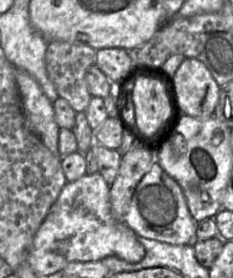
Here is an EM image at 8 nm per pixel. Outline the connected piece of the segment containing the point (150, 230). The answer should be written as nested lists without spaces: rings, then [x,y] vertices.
[[[155,161],[131,197],[123,222],[136,234],[172,245],[194,245],[197,221],[189,212],[180,185]]]

